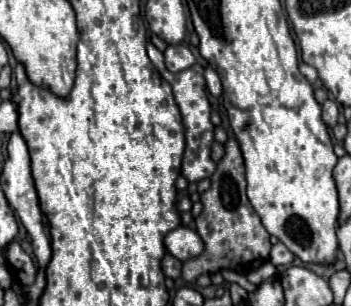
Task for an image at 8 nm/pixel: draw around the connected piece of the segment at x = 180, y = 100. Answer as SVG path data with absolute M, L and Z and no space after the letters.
M148 42L146 48L148 48L150 62L156 66L156 70L162 74L162 78L166 82L170 82L170 86L174 90L176 104L180 106L182 120L184 120L184 126L186 126L186 150L184 150L184 160L182 160L182 174L190 182L200 182L204 178L210 178L214 168L216 168L216 164L210 158L210 148L212 148L212 142L214 142L214 124L210 120L212 108L210 108L210 102L208 102L206 84L204 84L204 76L202 76L204 68L200 64L194 64L192 68L188 68L180 74L172 74L164 66L164 54L152 42Z

